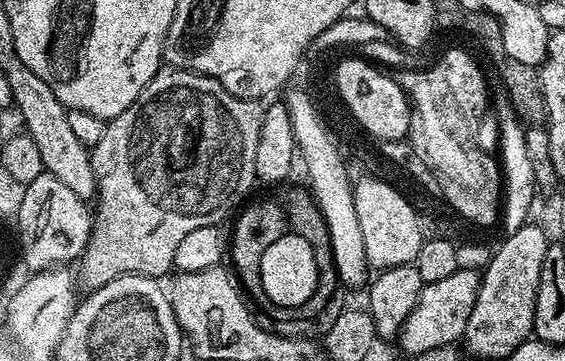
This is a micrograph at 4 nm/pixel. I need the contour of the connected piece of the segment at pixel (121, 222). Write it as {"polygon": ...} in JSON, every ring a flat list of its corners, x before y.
{"polygon":[[163,65,158,75,145,86,140,96,120,116,109,119,106,122,104,132,98,142,93,143,90,150,90,159,94,175,98,181,98,193,96,203,98,210,93,211,92,225,90,227,90,239,86,244,80,261,77,263,76,282,83,291,98,290,104,284,116,280,125,274,142,274,145,278,161,279,162,274,171,273,174,270,174,257,180,240,188,236,188,232,196,232,196,228,205,226,218,226,226,217,233,215,251,197,250,189,256,186,256,144,260,140,260,124,262,123,263,107,257,101,249,98,239,98,233,89,225,90,223,83,216,78,209,78,206,74,193,74,191,70,180,70,176,66]]}

